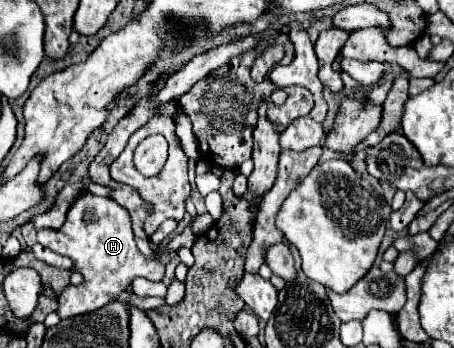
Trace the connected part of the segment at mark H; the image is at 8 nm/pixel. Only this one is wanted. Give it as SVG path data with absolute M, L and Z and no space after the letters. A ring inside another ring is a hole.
M82 192L66 214L66 222L58 230L40 228L38 242L62 256L68 256L74 262L74 268L82 274L84 282L74 286L66 286L60 294L48 292L50 298L58 302L58 316L70 318L78 314L88 314L100 310L108 302L116 300L122 292L132 288L134 278L148 278L148 280L162 280L164 278L164 264L158 258L146 258L138 252L132 222L126 208L118 206L118 202L110 198L96 196L92 192Z

